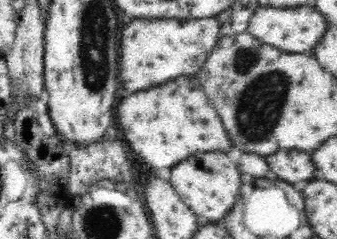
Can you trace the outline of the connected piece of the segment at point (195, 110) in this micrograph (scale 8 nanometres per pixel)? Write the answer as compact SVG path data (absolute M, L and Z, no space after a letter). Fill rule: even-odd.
M177 77L172 81L163 83L161 87L153 87L147 91L137 91L125 99L121 99L117 109L117 119L123 127L125 139L129 145L143 157L145 163L151 167L165 167L163 173L175 167L188 157L197 154L219 151L221 154L234 155L233 142L229 138L229 132L223 125L217 109L213 107L212 101L206 96L196 77Z

